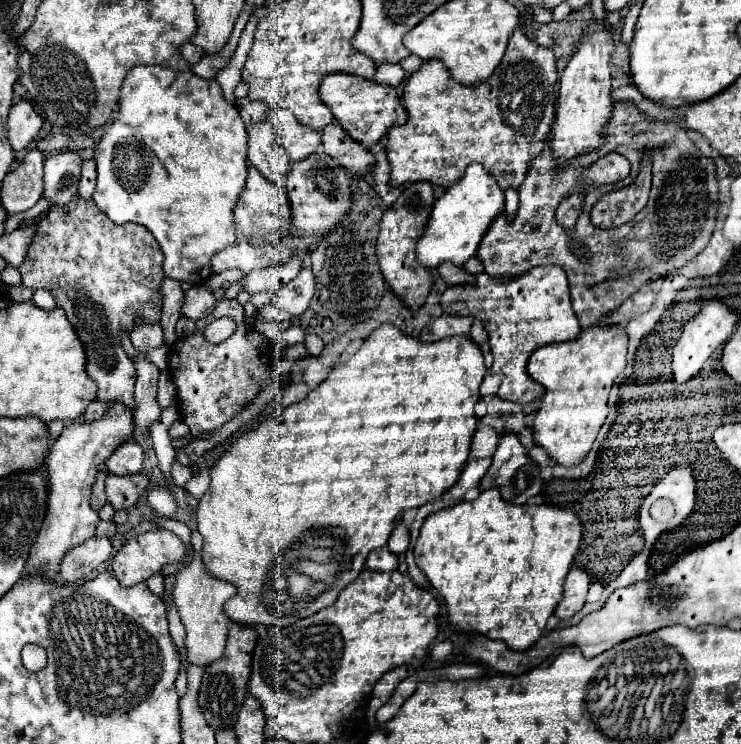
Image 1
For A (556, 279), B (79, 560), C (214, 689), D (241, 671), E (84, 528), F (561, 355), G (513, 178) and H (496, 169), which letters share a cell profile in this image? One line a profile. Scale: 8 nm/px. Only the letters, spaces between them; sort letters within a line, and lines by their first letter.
A
B
C D
E
F
G H

